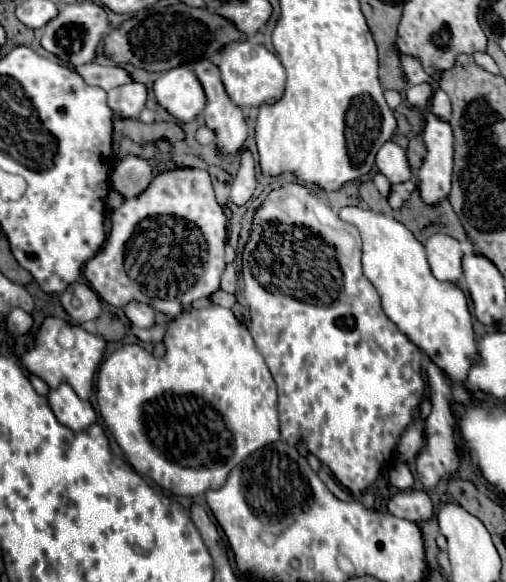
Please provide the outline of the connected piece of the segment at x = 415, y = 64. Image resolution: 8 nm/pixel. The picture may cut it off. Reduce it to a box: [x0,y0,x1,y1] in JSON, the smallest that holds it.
[400,54,432,84]

